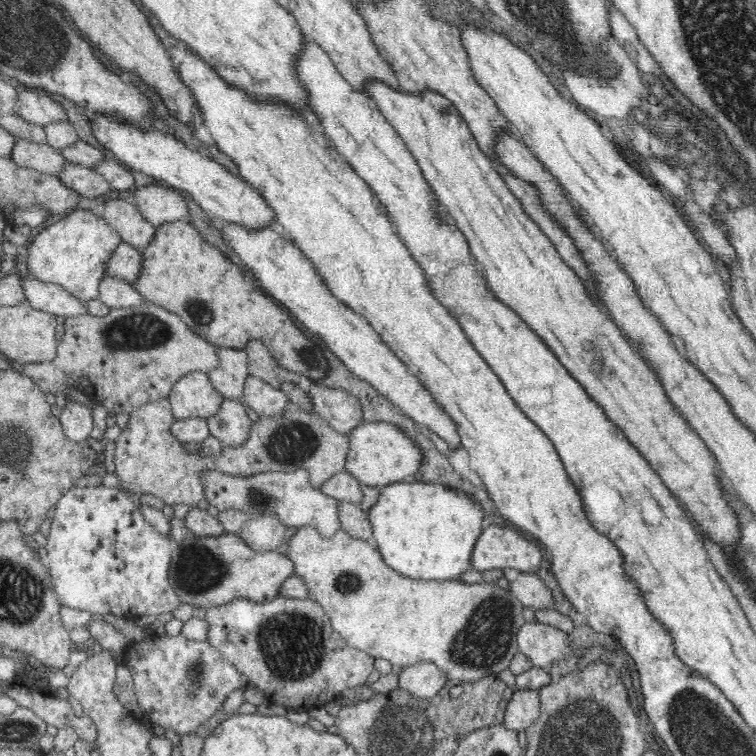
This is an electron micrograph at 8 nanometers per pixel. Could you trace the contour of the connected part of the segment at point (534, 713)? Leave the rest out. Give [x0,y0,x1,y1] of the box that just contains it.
[503,688,541,732]

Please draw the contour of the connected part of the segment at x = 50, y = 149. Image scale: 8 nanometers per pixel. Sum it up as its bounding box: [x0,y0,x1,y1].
[9,139,68,176]

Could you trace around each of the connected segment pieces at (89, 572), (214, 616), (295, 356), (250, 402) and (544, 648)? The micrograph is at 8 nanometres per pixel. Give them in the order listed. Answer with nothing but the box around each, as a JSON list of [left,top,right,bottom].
[[42,485,182,615],[205,596,374,711],[131,221,329,382],[242,374,289,417],[516,624,566,669]]

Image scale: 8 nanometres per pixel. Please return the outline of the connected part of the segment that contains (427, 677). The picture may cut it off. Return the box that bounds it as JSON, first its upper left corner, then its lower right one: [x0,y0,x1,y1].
[398,662,449,699]

